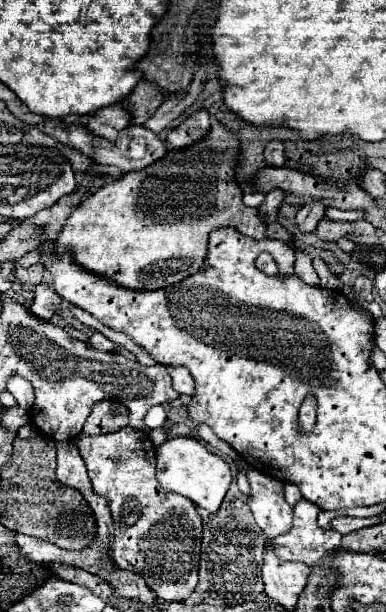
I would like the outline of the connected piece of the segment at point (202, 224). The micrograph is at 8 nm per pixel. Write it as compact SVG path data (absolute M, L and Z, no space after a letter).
M212 119L208 133L182 149L170 149L162 159L146 169L124 173L96 193L88 195L80 207L70 215L62 233L56 239L56 251L64 253L72 247L74 259L90 271L132 287L132 289L160 289L178 283L180 279L196 273L206 257L208 233L220 227L236 227L242 235L264 239L266 223L260 219L258 209L242 203L242 189L236 181L236 161L240 157L238 135L224 123Z

